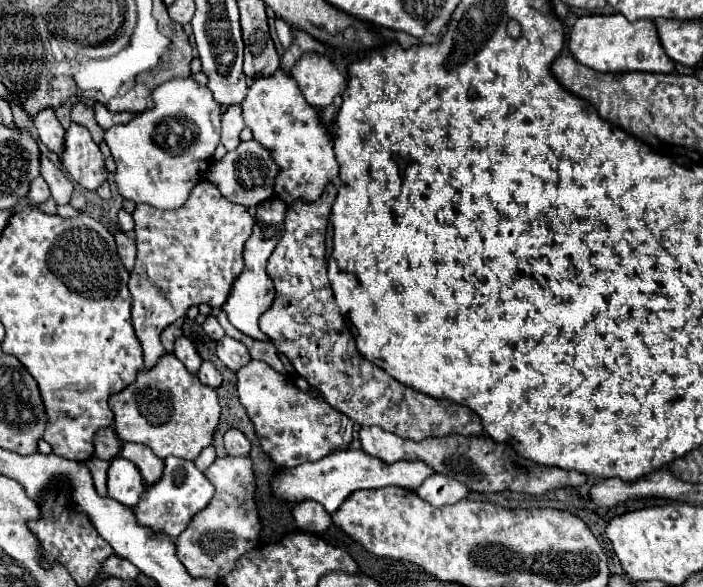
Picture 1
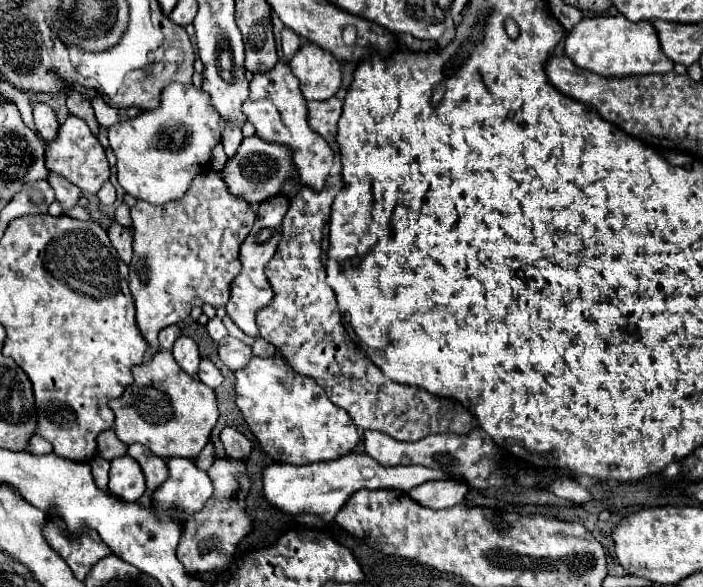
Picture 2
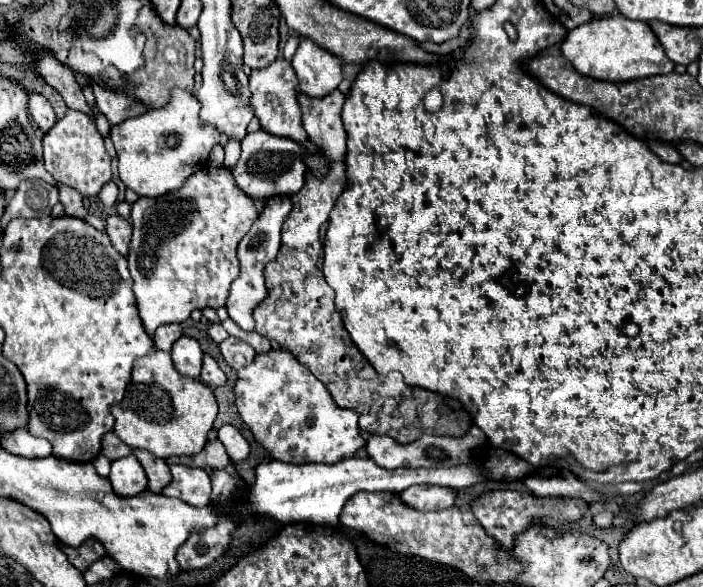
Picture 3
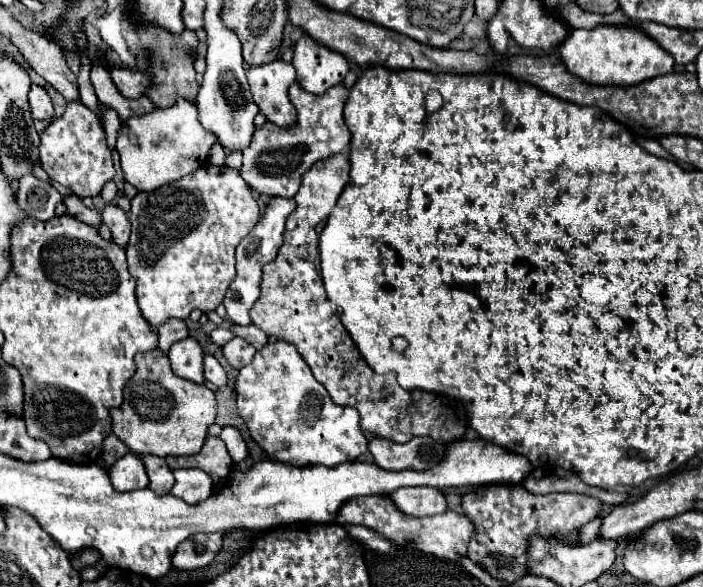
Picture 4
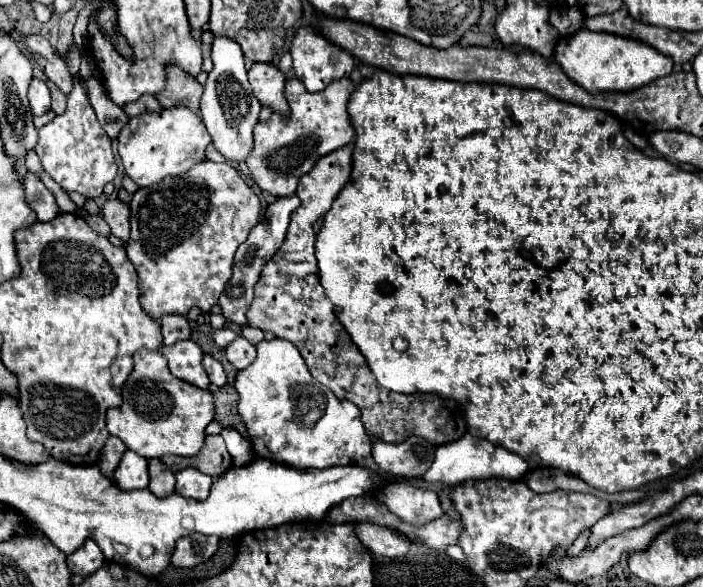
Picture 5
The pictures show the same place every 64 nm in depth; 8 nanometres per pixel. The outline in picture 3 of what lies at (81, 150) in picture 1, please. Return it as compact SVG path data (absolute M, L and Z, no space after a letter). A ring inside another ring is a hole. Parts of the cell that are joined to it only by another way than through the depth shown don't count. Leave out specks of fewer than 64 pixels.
M68 110L44 136L44 164L56 182L76 188L82 196L96 196L112 176L110 156L104 150L104 140L98 134L96 124L76 110Z

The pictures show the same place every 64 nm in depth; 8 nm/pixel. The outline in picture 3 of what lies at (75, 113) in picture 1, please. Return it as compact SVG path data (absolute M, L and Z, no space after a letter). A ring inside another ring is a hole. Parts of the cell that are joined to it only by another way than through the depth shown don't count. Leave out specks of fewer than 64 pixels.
M48 54L40 60L40 64L36 66L36 72L38 72L40 78L46 80L46 84L50 84L52 88L56 88L60 92L60 96L64 98L64 102L70 110L84 112L94 120L94 112L88 106L88 102L82 94L82 88L78 86L74 72L70 72L70 68L66 68L64 64L60 64L56 58L52 58Z

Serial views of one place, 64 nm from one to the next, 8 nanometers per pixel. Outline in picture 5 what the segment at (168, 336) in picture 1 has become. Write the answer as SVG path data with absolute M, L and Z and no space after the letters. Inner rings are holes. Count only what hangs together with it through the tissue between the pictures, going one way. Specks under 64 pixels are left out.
M164 316L160 320L162 326L162 336L164 336L164 346L172 346L178 340L188 340L190 338L190 326L184 316Z

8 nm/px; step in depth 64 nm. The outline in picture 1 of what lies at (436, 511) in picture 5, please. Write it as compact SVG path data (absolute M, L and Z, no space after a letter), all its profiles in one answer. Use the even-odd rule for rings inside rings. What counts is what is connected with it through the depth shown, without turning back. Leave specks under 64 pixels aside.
M432 474L416 490L416 494L434 506L444 506L444 504L454 504L454 502L466 498L468 488L444 474Z

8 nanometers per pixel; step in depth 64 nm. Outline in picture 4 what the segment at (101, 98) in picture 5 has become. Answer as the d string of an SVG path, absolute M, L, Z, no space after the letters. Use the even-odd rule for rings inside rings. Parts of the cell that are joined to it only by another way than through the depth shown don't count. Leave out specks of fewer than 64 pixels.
M102 106L102 114L104 114L104 132L106 132L106 140L108 140L108 148L114 150L114 142L116 142L116 130L120 128L122 122L116 122L116 112L106 110Z

